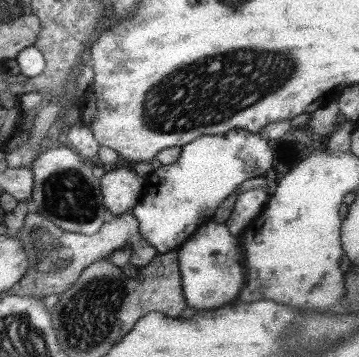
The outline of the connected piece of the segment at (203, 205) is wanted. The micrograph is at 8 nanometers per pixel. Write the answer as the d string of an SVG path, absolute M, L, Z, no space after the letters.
M233 129L220 135L200 135L181 146L178 160L169 165L151 171L145 179L145 193L138 204L132 208L132 216L138 221L139 237L143 238L156 252L164 254L177 249L202 223L211 220L218 204L234 192L248 178L261 176L272 164L272 154L268 150L266 139L258 138L259 133L244 129Z

